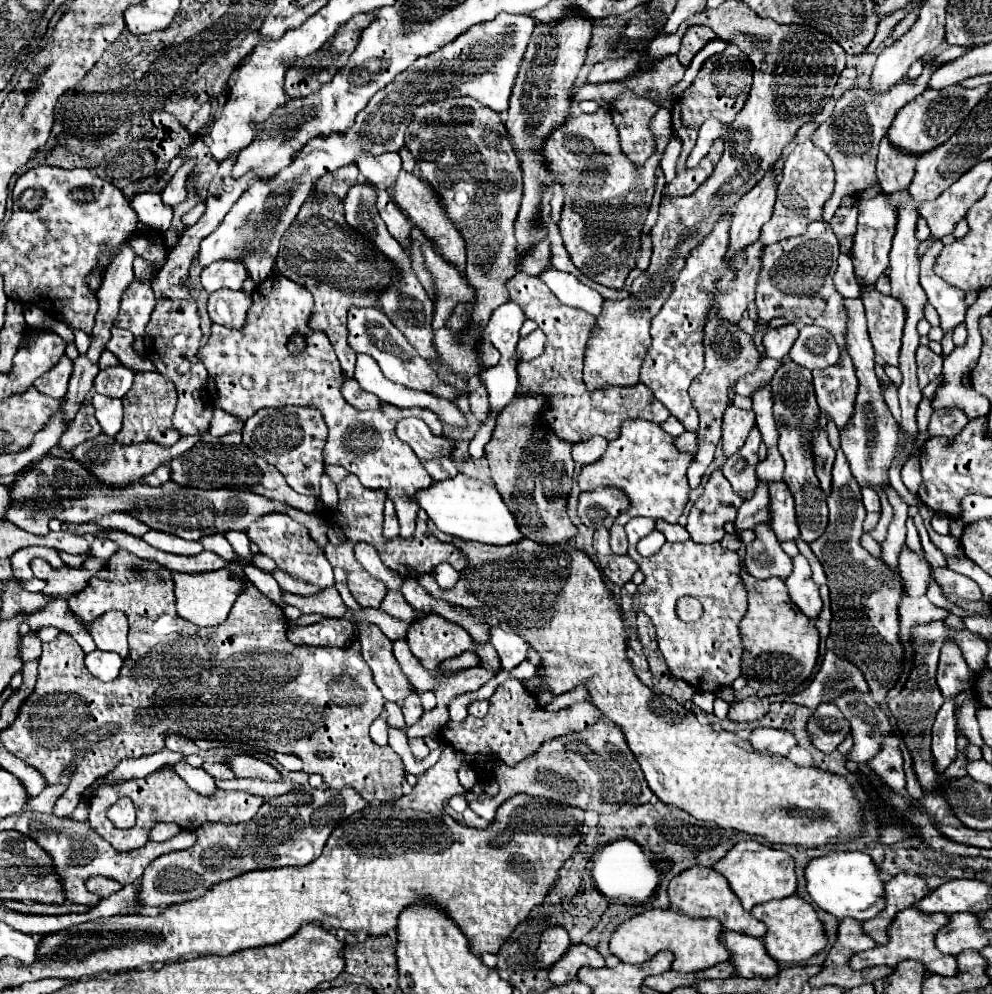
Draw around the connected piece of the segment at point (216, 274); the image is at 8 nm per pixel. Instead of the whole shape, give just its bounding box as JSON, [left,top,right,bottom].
[201,260,249,292]

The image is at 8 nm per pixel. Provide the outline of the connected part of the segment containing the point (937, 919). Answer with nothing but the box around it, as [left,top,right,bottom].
[849,908,959,976]

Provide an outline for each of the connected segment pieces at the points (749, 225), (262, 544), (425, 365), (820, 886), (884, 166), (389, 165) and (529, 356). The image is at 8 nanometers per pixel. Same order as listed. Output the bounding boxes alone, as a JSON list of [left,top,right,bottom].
[[729,172,777,256],[247,512,335,588],[349,308,461,400],[805,852,885,922],[877,138,919,194],[355,154,401,194],[517,330,546,360]]

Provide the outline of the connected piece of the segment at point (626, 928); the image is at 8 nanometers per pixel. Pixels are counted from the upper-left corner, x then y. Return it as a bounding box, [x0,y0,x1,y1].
[611,910,731,972]

